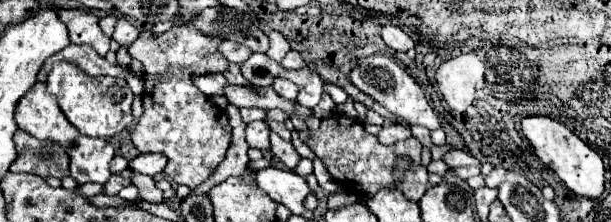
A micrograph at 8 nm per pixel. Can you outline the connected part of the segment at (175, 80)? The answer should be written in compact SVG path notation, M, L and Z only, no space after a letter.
M174 26L164 34L144 30L128 48L130 56L144 66L144 114L132 130L132 142L140 152L164 154L168 158L168 178L190 188L200 186L214 174L232 142L226 110L210 102L192 82L194 76L226 72L230 62L218 54L222 40L222 36L204 34L196 26Z

